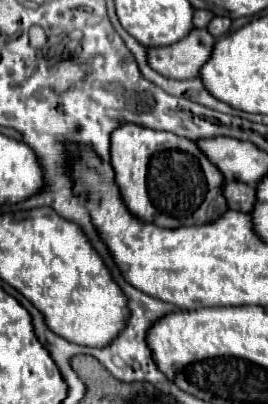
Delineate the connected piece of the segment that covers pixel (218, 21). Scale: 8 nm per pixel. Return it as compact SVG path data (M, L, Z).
M215 16L215 18L209 22L207 32L209 32L215 40L219 40L221 36L225 36L225 34L229 32L229 26L231 26L231 18L227 18L227 16Z

